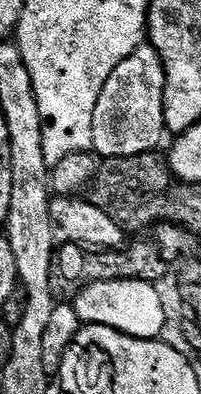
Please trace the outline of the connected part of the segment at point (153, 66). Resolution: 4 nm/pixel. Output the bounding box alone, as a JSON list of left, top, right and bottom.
[97,45,167,158]

